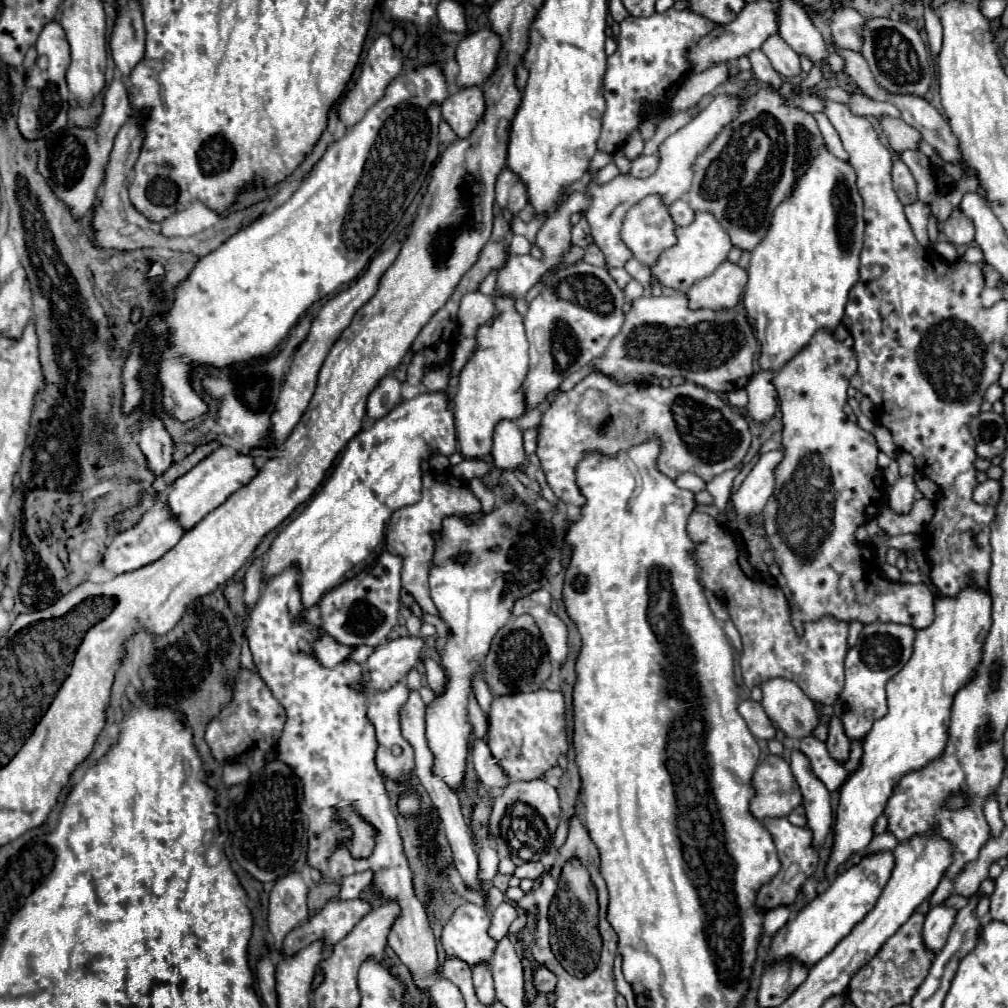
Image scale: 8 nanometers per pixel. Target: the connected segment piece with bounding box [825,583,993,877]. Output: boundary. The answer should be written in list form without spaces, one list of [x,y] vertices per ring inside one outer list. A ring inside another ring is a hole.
[[[973,583],[963,587],[955,597],[935,597],[935,621],[915,631],[909,663],[887,683],[889,713],[873,723],[873,729],[863,741],[861,763],[841,787],[835,843],[825,867],[827,877],[835,877],[851,853],[865,851],[873,839],[871,827],[883,813],[897,781],[943,753],[949,737],[953,695],[973,677],[981,661],[981,647],[991,629],[991,603],[989,591]]]

